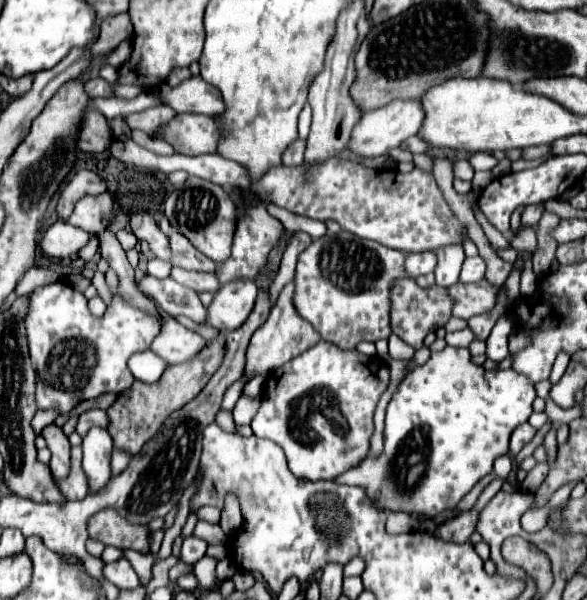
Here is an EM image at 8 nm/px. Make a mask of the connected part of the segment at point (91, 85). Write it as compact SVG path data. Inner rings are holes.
M100 77L86 81L84 87L86 87L86 93L90 97L112 97L112 85L106 83L106 81L102 81Z

